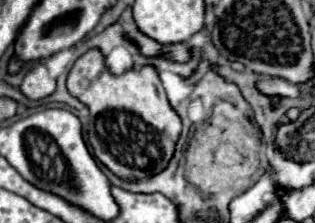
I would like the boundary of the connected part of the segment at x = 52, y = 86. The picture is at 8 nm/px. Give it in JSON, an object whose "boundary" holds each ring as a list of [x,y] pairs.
{"boundary":[[[36,64],[30,68],[20,84],[20,90],[30,98],[30,100],[40,100],[50,96],[56,90],[56,80],[50,78],[48,70],[44,64]]]}

